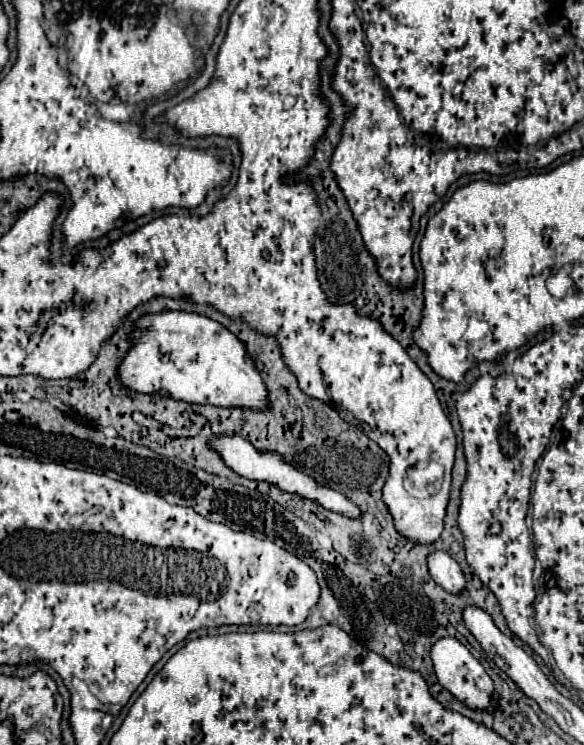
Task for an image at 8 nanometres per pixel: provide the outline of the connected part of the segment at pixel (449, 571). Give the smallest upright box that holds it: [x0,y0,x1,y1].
[426,550,466,592]

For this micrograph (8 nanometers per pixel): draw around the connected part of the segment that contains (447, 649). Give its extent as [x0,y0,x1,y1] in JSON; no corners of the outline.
[430,638,494,710]

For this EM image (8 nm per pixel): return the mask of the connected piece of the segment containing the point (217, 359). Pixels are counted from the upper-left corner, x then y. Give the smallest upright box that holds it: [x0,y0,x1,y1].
[118,312,266,410]

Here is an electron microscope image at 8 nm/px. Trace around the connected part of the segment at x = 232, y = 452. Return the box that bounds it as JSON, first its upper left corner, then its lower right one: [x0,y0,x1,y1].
[210,434,360,518]

